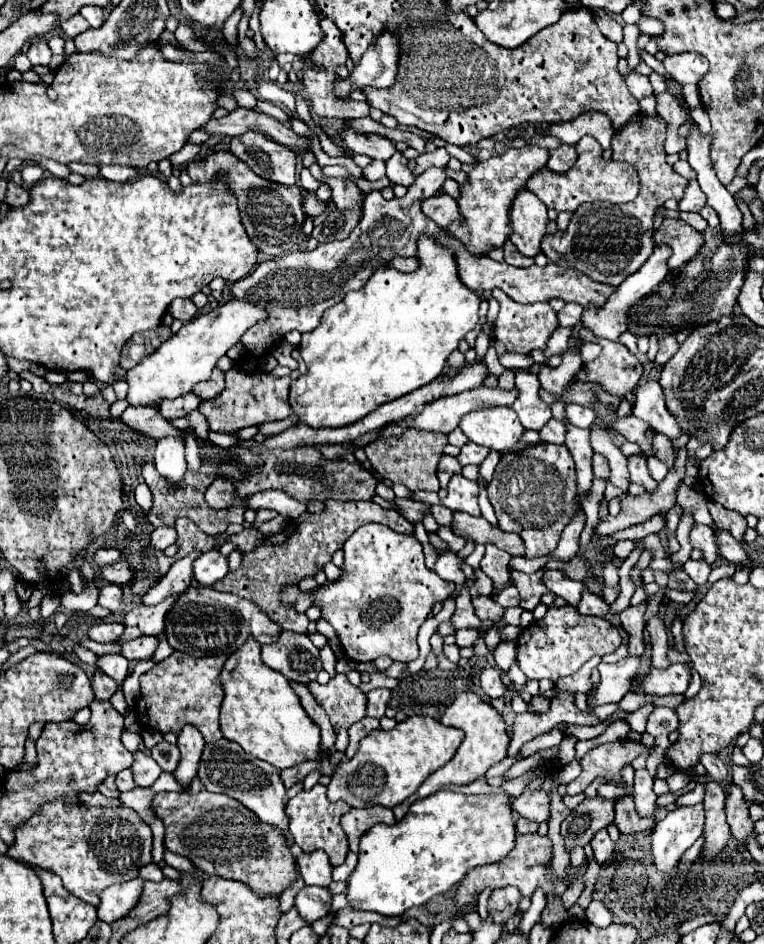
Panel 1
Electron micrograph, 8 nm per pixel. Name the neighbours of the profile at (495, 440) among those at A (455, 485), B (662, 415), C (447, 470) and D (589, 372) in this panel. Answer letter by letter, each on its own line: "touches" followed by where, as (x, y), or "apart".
A: apart
B: apart
C: apart
D: apart

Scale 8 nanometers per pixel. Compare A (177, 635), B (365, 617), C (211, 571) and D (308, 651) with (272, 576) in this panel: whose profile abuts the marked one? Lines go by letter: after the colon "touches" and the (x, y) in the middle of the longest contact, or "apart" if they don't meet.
A: touches (252, 602)
B: touches (380, 524)
C: touches (221, 578)
D: touches (295, 632)

